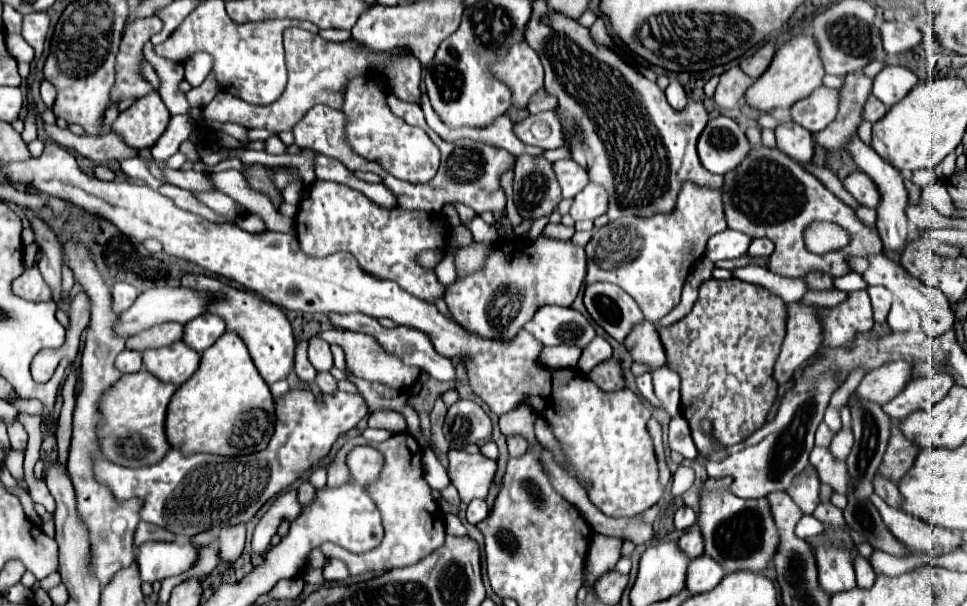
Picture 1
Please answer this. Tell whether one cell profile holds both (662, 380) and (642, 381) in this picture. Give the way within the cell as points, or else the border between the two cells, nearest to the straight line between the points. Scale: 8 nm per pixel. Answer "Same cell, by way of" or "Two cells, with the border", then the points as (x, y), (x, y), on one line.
Two cells, with the border (651, 372), (655, 394), (659, 397), (659, 400), (662, 404), (661, 409)

